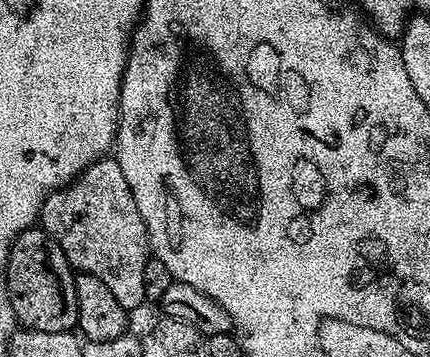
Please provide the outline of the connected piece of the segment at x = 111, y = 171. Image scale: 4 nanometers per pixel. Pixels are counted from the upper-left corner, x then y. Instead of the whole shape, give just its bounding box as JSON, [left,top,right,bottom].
[39,157,151,312]

